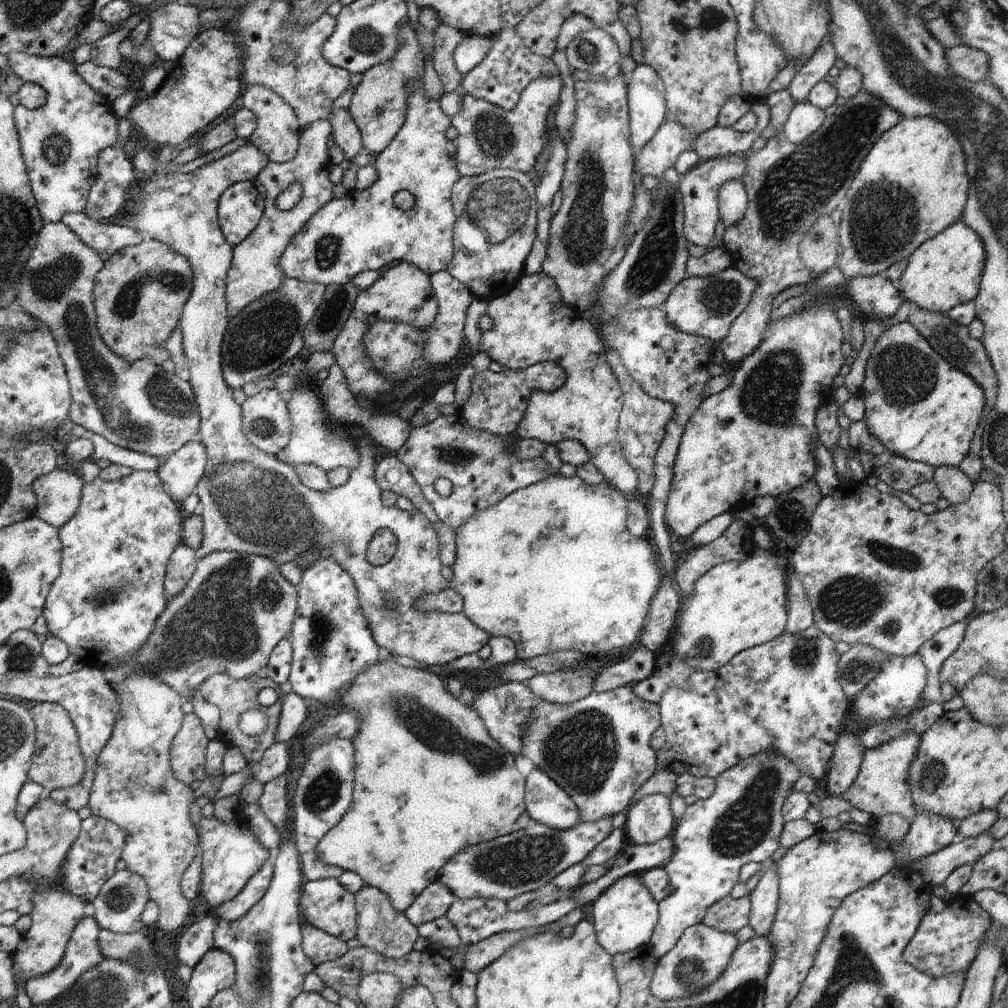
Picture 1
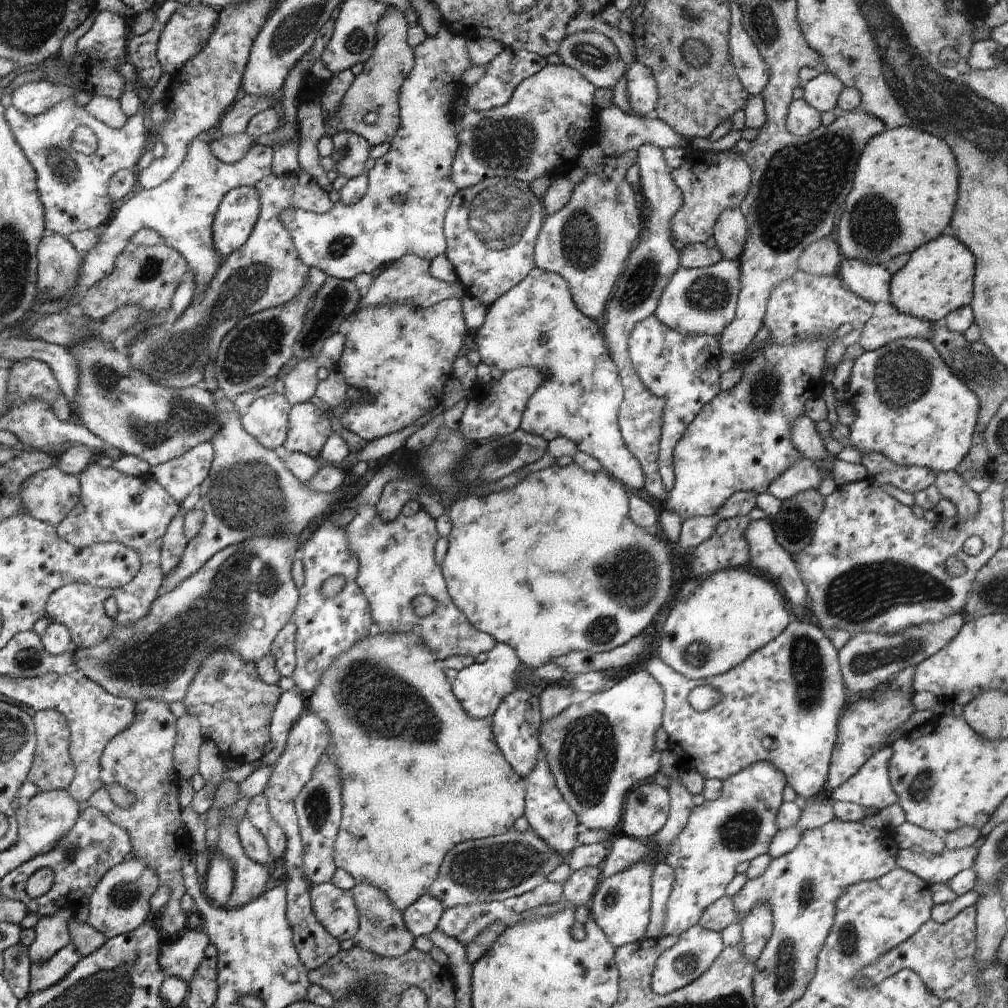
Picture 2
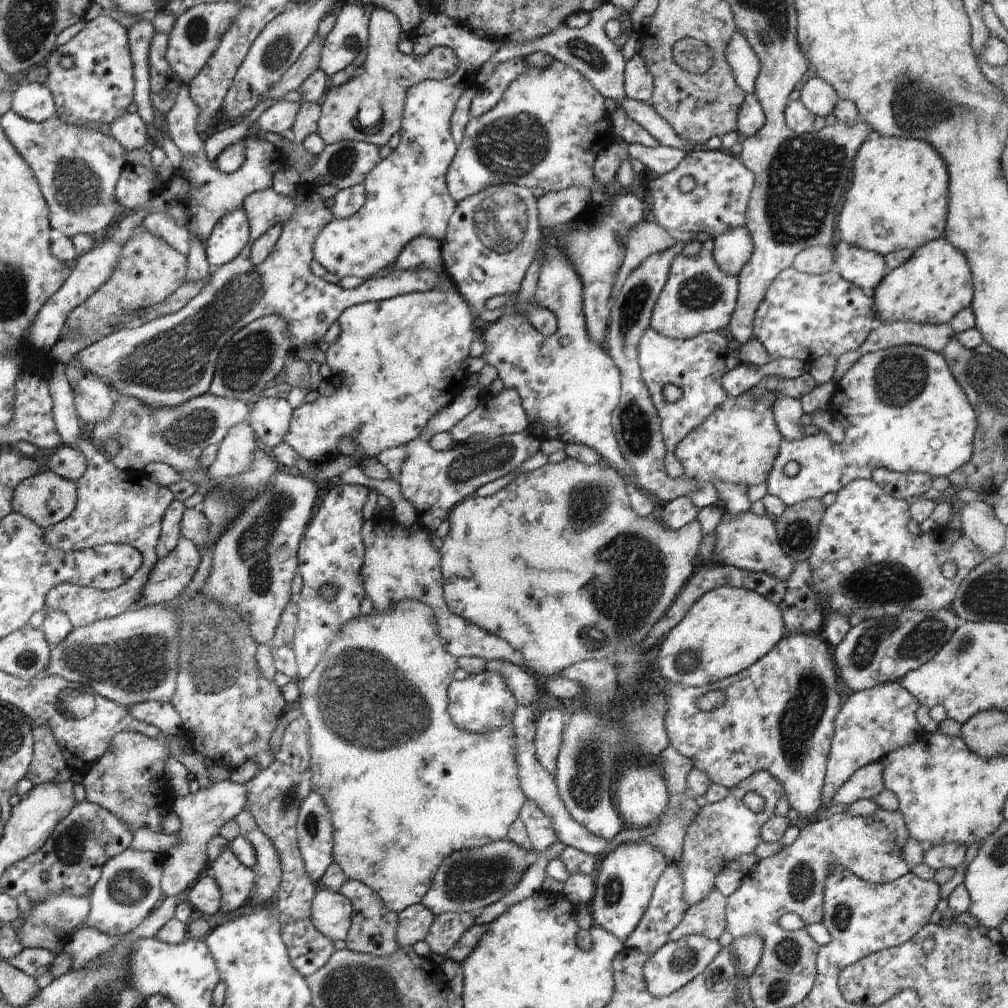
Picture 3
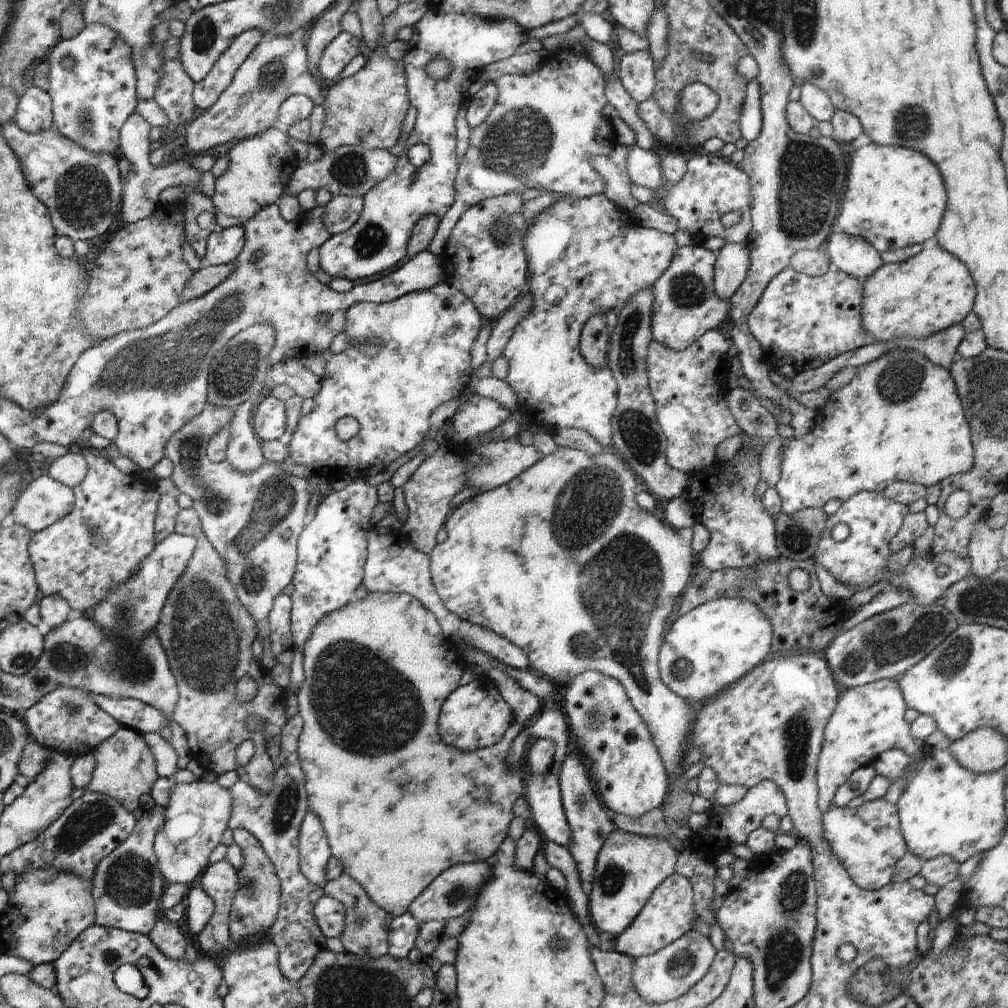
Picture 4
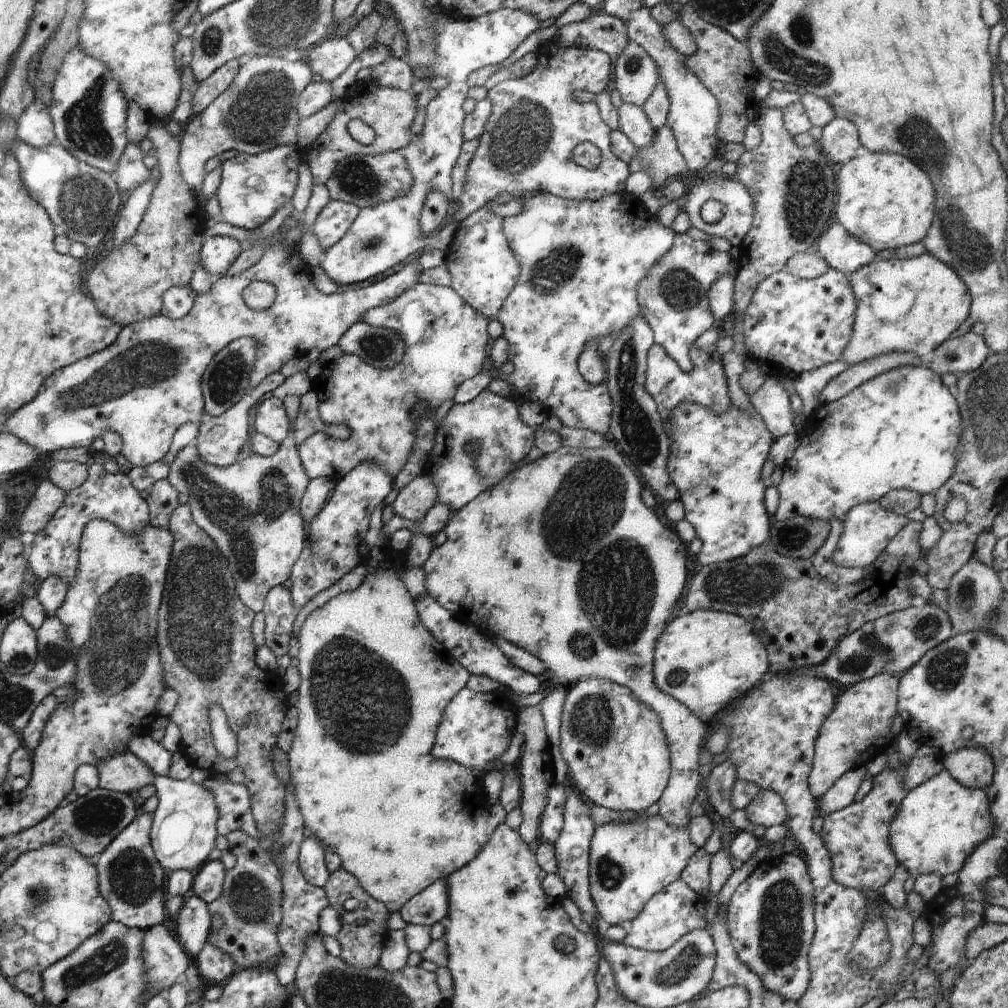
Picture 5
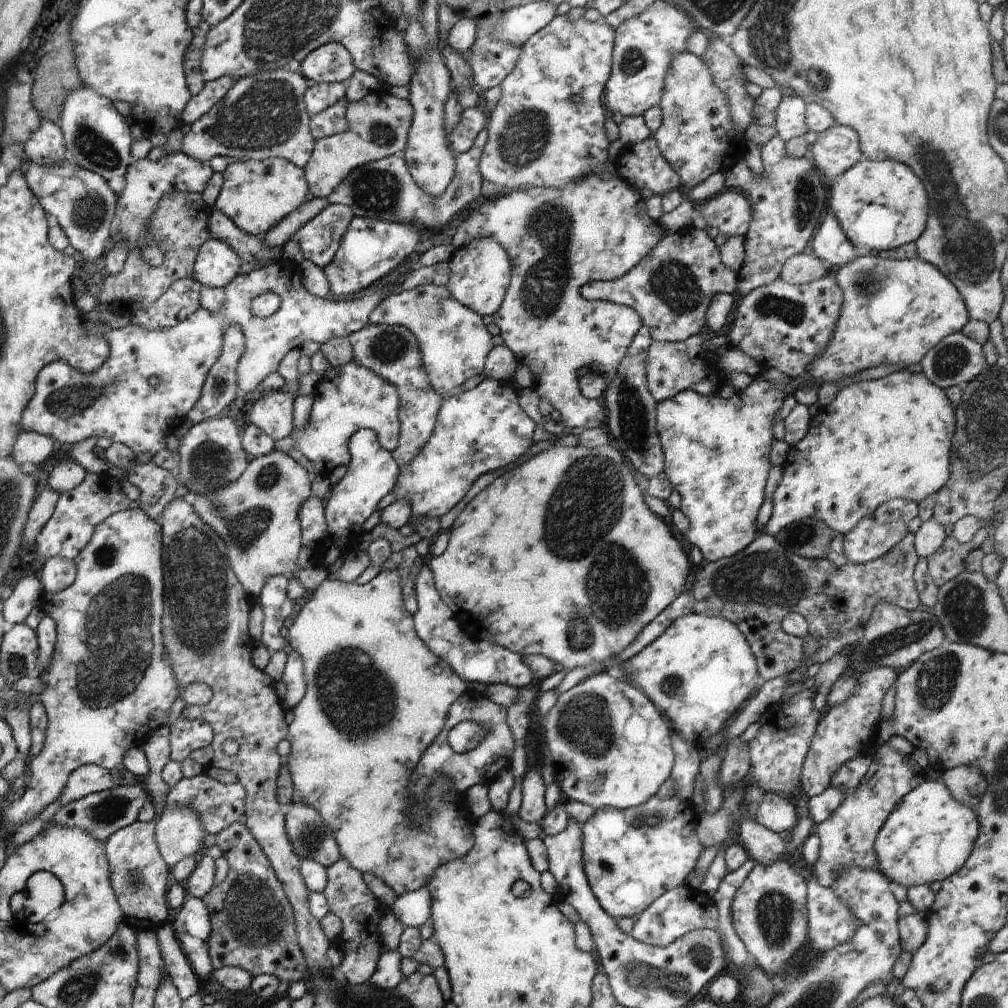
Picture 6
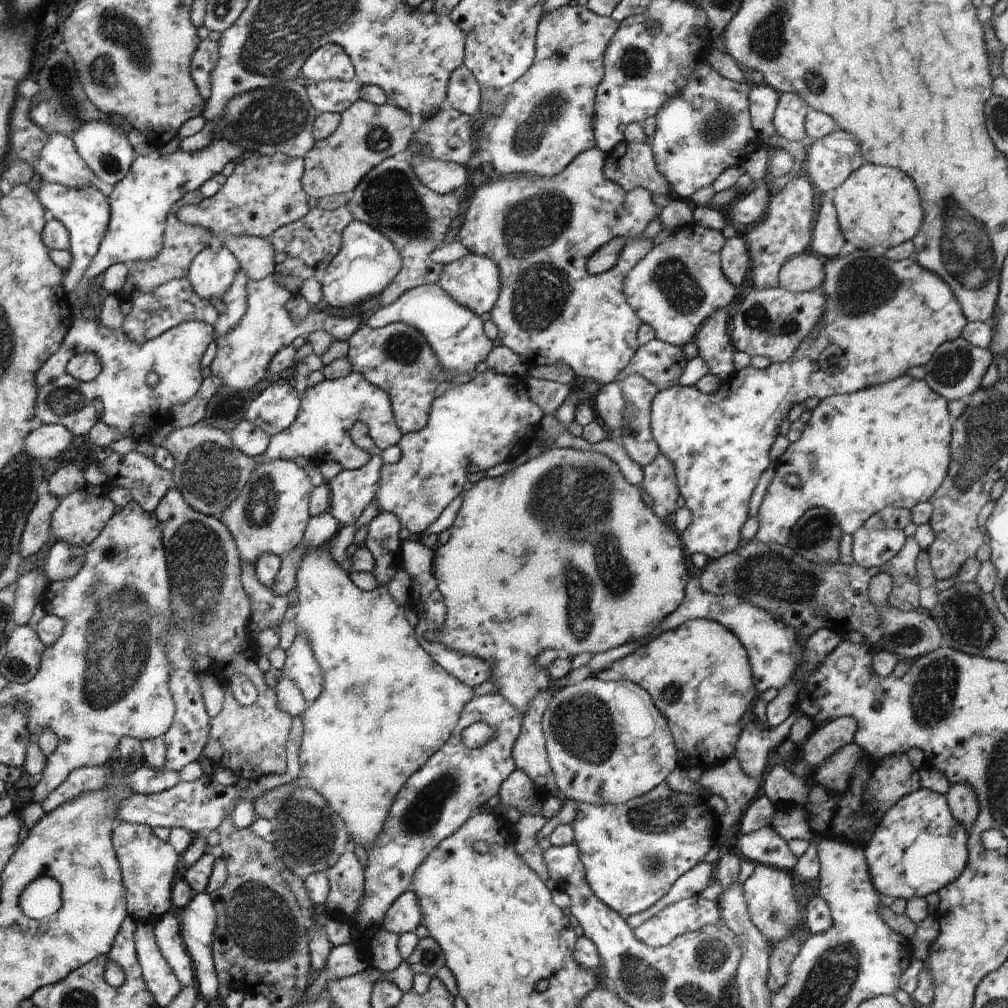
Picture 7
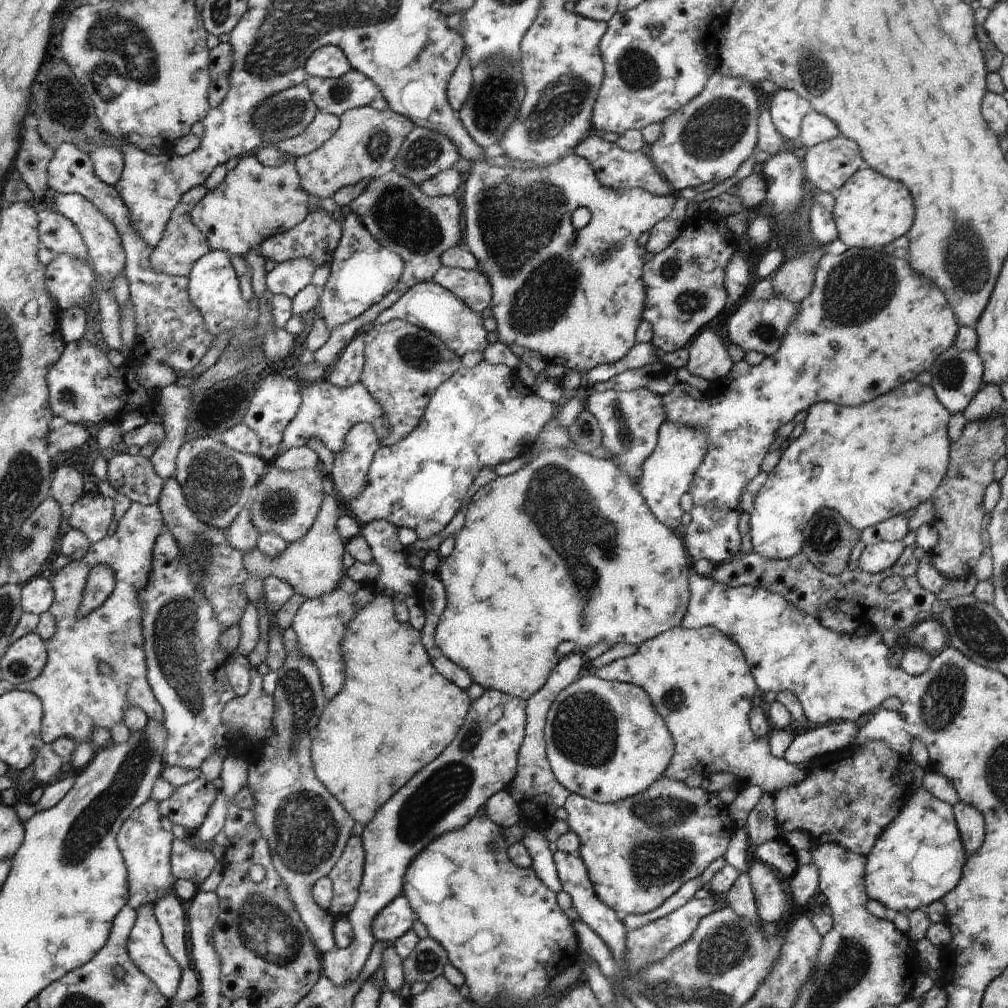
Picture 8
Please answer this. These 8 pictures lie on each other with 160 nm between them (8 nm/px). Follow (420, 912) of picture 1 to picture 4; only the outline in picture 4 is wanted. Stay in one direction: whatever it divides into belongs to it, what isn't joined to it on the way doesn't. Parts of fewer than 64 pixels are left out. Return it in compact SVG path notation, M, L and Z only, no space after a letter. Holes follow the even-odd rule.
M410 913L393 917L389 926L389 955L395 959L406 959L415 947L420 922Z

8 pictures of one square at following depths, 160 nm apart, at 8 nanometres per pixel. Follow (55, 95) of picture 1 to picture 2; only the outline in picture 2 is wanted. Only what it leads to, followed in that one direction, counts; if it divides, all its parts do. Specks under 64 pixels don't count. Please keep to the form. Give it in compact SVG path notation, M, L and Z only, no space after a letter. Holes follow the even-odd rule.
M163 72L146 105L128 117L121 129L113 129L94 118L84 107L76 106L74 98L63 99L41 115L22 114L16 107L5 110L5 119L12 134L32 168L36 171L36 186L44 207L45 227L53 233L67 237L76 231L95 230L108 220L111 209L109 180L120 169L132 168L145 151L147 116L151 106L161 101L168 91L173 76ZM88 126L97 135L97 150L91 155L79 153L70 146L74 129Z

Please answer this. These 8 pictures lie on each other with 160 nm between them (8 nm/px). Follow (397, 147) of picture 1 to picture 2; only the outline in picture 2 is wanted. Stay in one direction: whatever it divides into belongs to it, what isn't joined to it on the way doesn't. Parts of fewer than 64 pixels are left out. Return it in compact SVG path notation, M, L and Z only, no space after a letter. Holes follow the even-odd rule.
M442 24L442 26L439 28L439 31L435 35L429 35L424 42L413 46L415 65L410 71L410 74L407 76L407 79L402 83L400 92L398 94L400 122L397 133L392 139L391 148L389 148L389 151L384 156L377 158L376 163L370 170L366 170L365 175L367 176L368 186L366 194L362 199L360 199L360 202L357 202L355 205L348 206L338 201L337 203L333 204L333 207L327 213L322 213L321 215L299 208L286 209L279 214L283 225L286 227L286 230L288 230L290 236L292 237L292 242L296 247L300 260L308 268L314 267L320 269L322 272L324 272L324 274L327 274L328 277L349 281L362 273L374 274L374 272L376 272L378 268L382 268L384 264L390 264L390 262L394 262L395 260L398 260L400 257L403 257L407 254L415 254L416 256L428 259L429 261L431 261L433 258L436 258L438 255L445 254L447 247L447 240L445 238L443 229L445 212L450 206L451 198L454 196L454 194L456 194L456 191L458 191L456 185L450 178L451 166L459 147L457 134L455 132L455 119L456 114L458 113L455 95L463 86L462 82L458 82L458 80L456 80L452 74L448 74L448 70L466 70L473 65L469 59L466 43L466 38L464 38L461 34L454 34L445 24ZM394 196L402 196L404 199L401 202L394 202L392 199Z

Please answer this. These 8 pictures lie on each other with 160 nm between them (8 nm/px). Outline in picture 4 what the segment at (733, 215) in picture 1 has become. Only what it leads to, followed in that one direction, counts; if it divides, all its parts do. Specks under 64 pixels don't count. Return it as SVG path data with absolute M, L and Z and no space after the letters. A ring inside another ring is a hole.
M726 243L716 252L714 290L718 298L730 300L744 282L751 266L749 250L745 244Z

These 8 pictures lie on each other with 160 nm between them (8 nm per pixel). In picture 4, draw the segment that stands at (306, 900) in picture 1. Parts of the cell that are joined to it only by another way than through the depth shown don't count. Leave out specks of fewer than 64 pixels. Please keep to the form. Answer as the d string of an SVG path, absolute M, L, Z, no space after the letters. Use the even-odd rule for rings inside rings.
M324 894L314 905L313 913L326 938L340 936L345 929L345 906Z

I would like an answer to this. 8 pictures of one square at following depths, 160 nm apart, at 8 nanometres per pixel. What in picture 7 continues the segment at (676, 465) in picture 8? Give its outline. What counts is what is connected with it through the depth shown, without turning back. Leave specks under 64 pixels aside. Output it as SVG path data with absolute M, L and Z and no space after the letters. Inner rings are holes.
M660 450L656 458L650 464L644 465L642 470L644 474L641 490L650 497L649 507L654 514L663 520L665 516L675 512L676 500L680 496L675 466Z

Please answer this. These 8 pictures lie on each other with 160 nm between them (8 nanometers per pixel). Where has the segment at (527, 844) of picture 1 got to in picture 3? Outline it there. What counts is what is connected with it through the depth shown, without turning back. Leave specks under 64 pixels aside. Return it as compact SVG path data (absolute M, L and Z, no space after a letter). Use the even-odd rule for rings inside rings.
M507 839L491 842L477 849L466 849L454 852L452 856L447 856L440 864L437 873L434 875L432 886L424 895L420 903L424 908L431 910L435 916L442 913L470 913L474 909L482 909L496 901L499 901L505 894L506 889L512 890L520 882L523 872L537 861L538 853L529 851Z

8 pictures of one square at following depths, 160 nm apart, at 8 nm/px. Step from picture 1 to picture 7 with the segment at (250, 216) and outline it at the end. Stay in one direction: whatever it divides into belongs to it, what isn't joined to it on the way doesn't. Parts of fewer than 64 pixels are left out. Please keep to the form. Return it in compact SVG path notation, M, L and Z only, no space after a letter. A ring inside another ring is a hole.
M215 243L194 257L187 279L200 298L207 301L211 298L222 300L240 268L234 254L221 244Z

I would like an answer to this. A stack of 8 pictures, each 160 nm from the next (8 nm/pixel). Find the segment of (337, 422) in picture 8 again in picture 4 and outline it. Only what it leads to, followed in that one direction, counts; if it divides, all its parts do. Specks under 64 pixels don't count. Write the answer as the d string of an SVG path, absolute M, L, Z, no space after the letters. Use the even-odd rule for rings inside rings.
M447 282L438 283L428 290L417 290L389 303L376 304L376 303L358 303L352 305L347 310L347 321L345 330L349 337L357 341L364 340L368 337L378 337L381 340L381 351L375 357L368 357L359 352L358 349L348 349L341 353L332 355L332 358L328 359L326 363L324 375L320 379L319 393L313 398L314 406L312 410L303 415L298 421L295 431L291 434L291 441L288 444L289 456L288 458L296 464L302 464L304 468L308 468L314 474L326 474L328 476L337 475L341 472L352 472L357 477L367 478L374 476L378 472L384 472L390 468L390 464L394 462L402 454L414 450L424 436L426 436L428 430L430 430L430 415L438 406L450 400L456 400L462 398L464 391L468 390L469 382L471 381L473 370L475 369L476 362L471 357L471 350L474 346L475 340L484 326L484 317L476 310L474 303L459 290L456 290L455 286L448 284ZM342 417L352 417L359 422L360 432L354 438L344 442L340 440L340 437L336 434L335 426L338 420Z

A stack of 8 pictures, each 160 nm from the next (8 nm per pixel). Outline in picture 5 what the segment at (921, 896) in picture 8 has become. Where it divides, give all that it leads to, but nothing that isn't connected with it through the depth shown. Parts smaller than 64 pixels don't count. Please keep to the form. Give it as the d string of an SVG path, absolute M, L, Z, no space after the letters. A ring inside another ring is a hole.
M946 769L910 789L890 821L887 843L900 866L912 878L935 874L941 879L951 872L960 872L966 858L993 831L984 789L962 786Z

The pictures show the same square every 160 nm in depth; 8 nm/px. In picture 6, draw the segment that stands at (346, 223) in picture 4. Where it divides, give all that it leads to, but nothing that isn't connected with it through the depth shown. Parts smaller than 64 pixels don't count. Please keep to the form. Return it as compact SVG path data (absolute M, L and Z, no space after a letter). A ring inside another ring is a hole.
M328 204L310 222L301 226L290 240L300 246L302 256L320 268L334 258L353 212L346 205Z

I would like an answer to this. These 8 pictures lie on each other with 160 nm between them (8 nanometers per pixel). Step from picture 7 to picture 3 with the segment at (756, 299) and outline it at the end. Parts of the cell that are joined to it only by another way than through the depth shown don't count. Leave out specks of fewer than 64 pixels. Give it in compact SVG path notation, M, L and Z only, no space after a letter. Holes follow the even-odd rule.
M788 267L768 287L764 300L756 310L753 320L753 336L757 342L766 348L772 361L796 359L812 363L825 354L831 354L838 358L846 352L859 349L870 332L880 325L880 320L873 316L871 293L848 282L836 270L821 275L809 275L796 270L794 267Z

